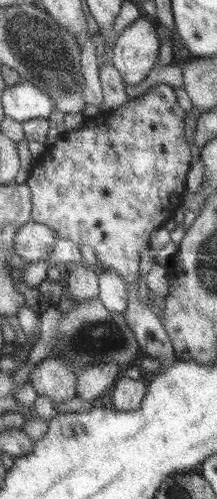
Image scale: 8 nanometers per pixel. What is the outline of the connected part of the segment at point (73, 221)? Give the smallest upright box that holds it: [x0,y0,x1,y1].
[16,84,192,373]

